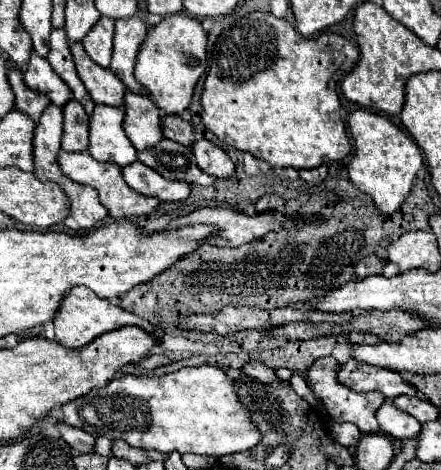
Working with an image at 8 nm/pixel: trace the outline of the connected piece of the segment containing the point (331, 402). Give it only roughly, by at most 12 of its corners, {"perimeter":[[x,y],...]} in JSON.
{"perimeter":[[319,358],[307,382],[335,422],[379,432],[381,392],[337,382],[341,364]]}

